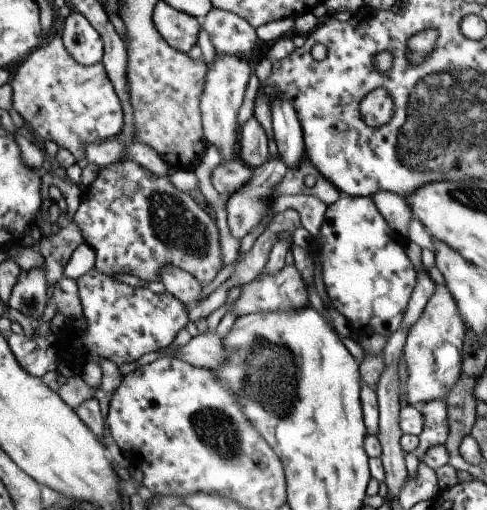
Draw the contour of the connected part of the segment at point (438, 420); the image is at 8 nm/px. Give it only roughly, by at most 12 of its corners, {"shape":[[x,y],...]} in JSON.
{"shape":[[431,400],[422,407],[425,426],[414,453],[425,463],[429,447],[446,443],[446,404]]}

